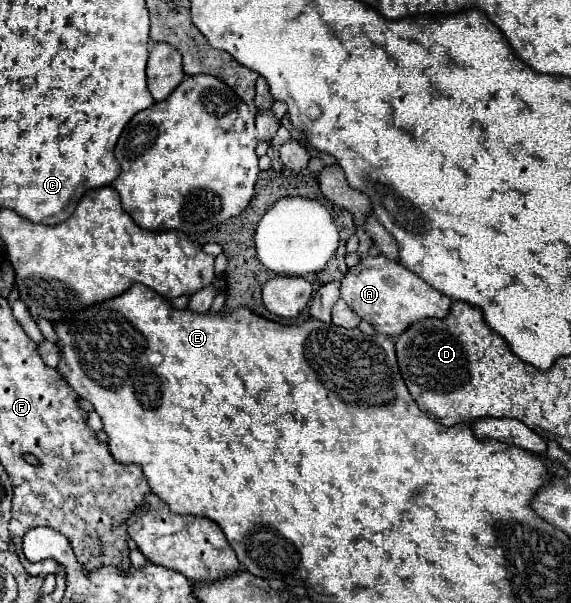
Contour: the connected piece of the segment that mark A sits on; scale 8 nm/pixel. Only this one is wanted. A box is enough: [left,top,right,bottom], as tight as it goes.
[342,257,452,337]

